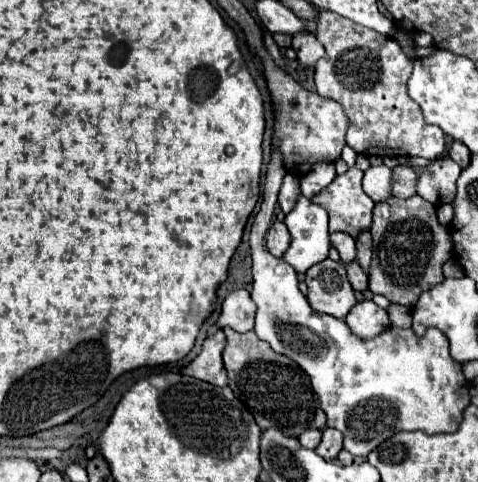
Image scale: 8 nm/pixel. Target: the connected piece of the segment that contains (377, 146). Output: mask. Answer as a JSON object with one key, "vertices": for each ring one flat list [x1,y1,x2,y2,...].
{"vertices":[[319,11,317,17,317,39,325,47,325,55,315,65,315,87,323,99,333,99,343,107,349,119,347,145,363,155,381,157,425,157,437,159,445,153,445,133,437,125,427,125,419,105,407,95,407,79,413,69,413,61,405,57,401,47,393,37,385,37,373,29,365,29,347,17,337,13]]}

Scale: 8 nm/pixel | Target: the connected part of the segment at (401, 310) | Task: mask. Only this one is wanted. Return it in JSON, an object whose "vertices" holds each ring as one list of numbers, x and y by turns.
{"vertices":[[391,303,387,307,387,313,389,313,389,319,391,319,393,327,411,327,411,309]]}

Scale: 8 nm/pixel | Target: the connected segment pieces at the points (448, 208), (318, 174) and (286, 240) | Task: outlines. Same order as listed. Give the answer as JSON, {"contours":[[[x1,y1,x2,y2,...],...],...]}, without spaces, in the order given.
{"contours":[[[443,204,437,207,439,222,444,226,449,226,454,217,454,209,451,204]],[[321,161,313,165,313,169,305,177,301,177,301,193,305,197,313,197,319,191,323,191,333,179,335,179,335,163]],[[275,221,269,231,267,231,267,249,273,257,281,257,285,253,285,249,289,247,291,237,287,227,281,221]]]}

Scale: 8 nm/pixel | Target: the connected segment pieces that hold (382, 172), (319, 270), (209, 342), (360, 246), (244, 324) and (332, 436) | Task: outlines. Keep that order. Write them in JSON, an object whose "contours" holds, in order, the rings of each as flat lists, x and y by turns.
{"contours":[[[385,165,369,167,363,177,363,191,375,201,385,201,391,197,391,169]],[[325,259,305,273,307,299,313,311,337,319,345,319,349,309,357,303,355,291,347,281,343,263]],[[219,329,215,335,205,339,201,353,187,367,183,367,181,373,207,381,207,383,213,383,217,387,225,387,227,373,225,373,225,367,221,361,223,347,225,347,225,333]],[[361,231,359,237,355,239,357,245,357,261,363,267,363,271,369,271,369,261,371,261,371,233]],[[237,289,229,293,223,301,223,309,219,315,219,327,231,327,239,333,251,331,255,321,255,303,247,289]],[[325,429,323,431,323,439,321,443,317,445,317,453,323,457,323,459,335,459,339,455,339,451,343,449,343,435,337,431,337,429]]]}

